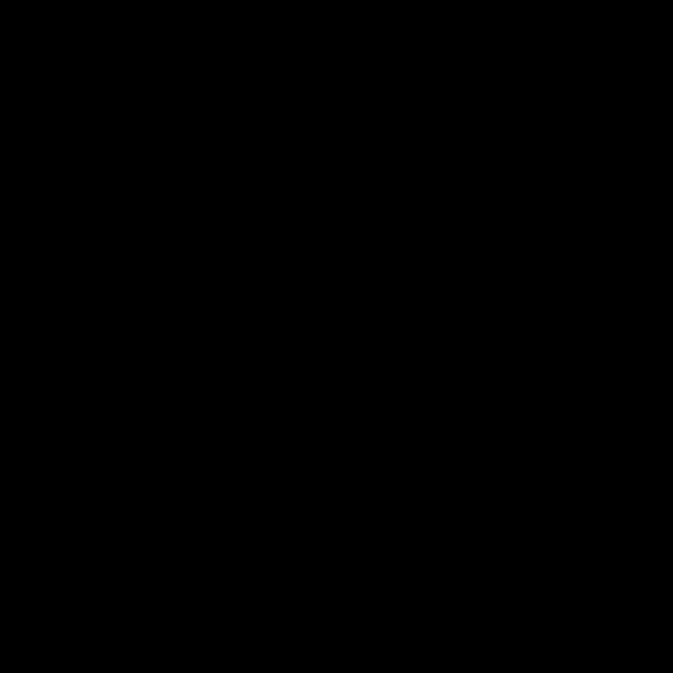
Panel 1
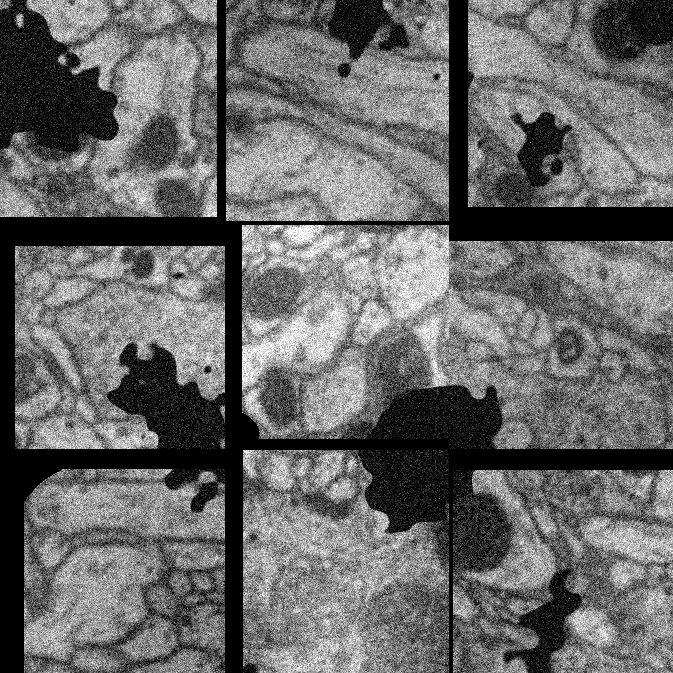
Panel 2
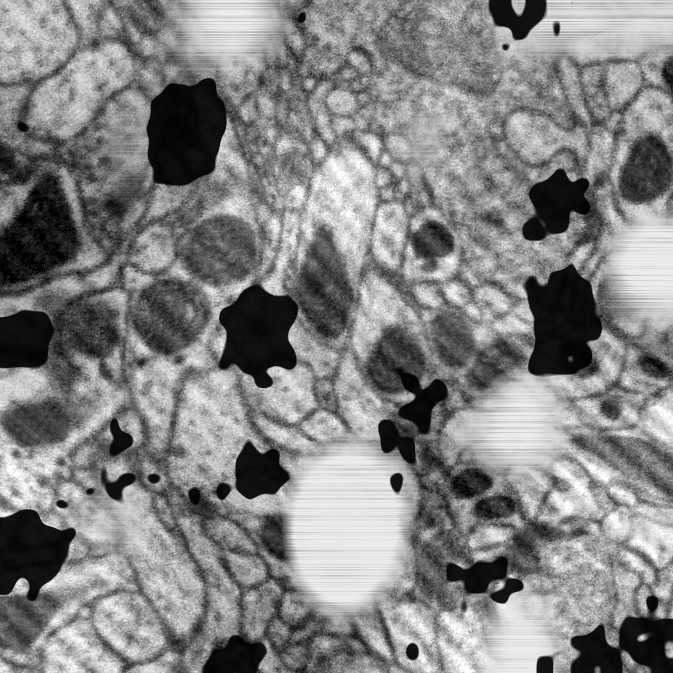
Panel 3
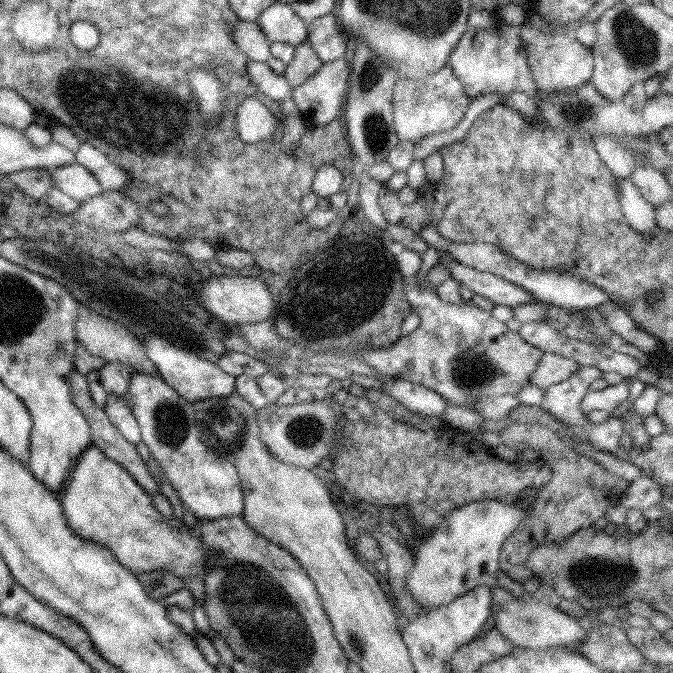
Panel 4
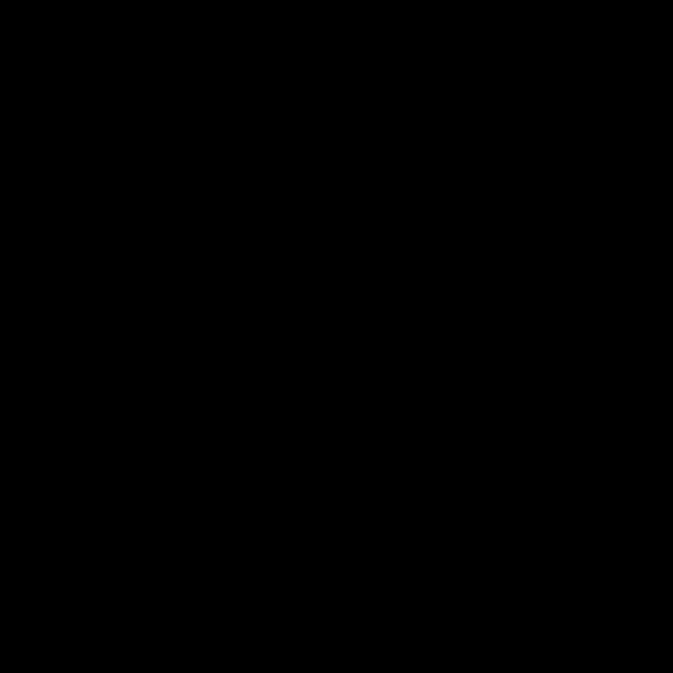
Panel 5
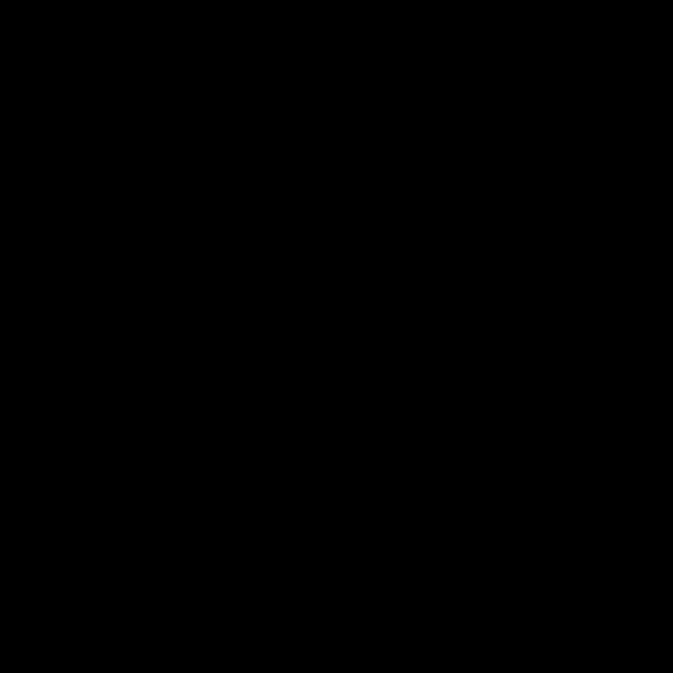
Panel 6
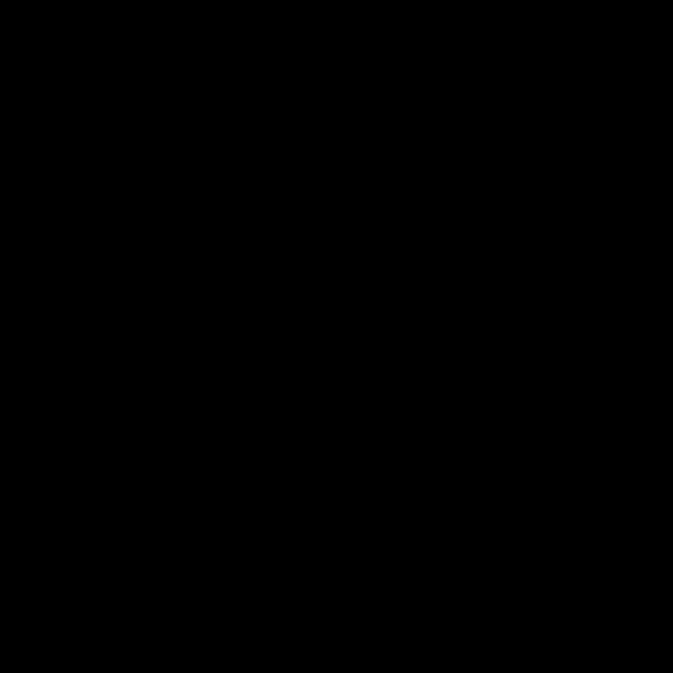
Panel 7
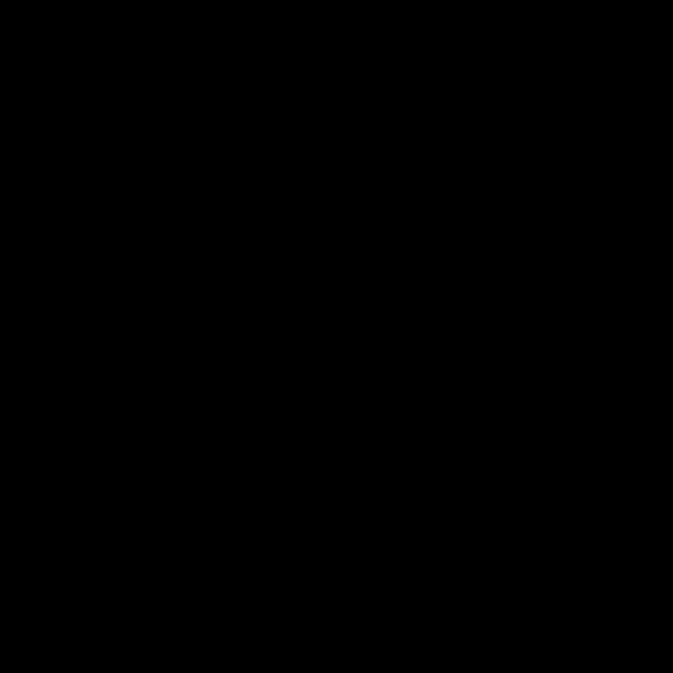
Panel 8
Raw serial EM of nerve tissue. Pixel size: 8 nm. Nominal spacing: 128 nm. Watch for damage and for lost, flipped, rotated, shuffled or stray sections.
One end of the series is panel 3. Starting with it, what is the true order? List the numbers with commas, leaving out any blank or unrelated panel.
3, 2, 4

